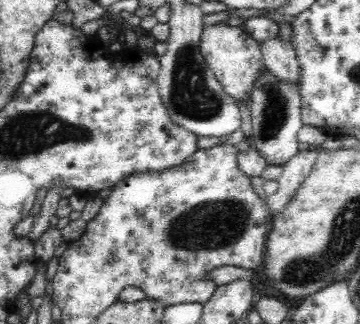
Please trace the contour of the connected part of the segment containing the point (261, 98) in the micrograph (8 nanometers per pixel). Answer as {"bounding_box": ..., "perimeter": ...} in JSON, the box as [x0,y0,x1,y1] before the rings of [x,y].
{"bounding_box":[249,72,304,166],"perimeter":[[[261,72],[259,80],[255,82],[251,101],[249,102],[254,147],[263,155],[268,165],[283,166],[299,153],[298,132],[304,125],[301,116],[301,97],[294,86],[287,86],[286,82],[279,82],[266,72]]]}

